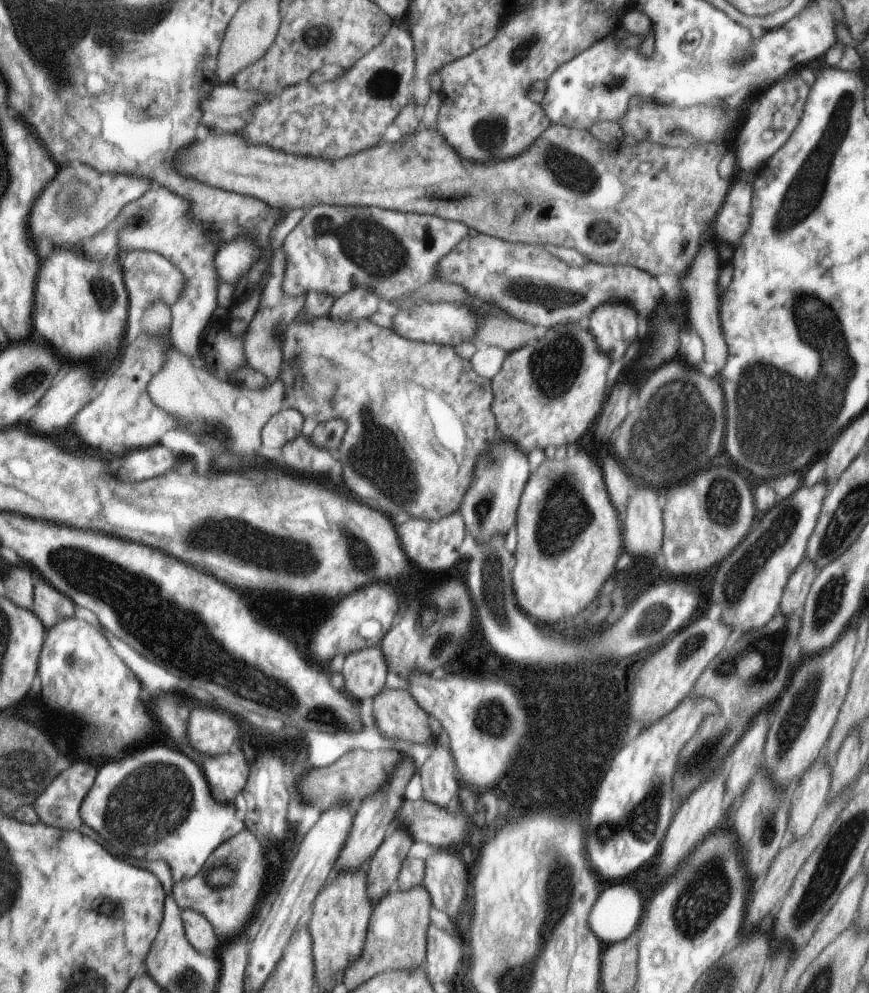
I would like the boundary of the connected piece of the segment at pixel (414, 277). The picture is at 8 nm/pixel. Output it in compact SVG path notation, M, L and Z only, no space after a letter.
M321 204L312 207L308 213L308 216L300 222L300 224L292 231L292 234L286 239L284 248L288 252L288 272L286 272L286 280L284 280L284 290L290 294L290 296L304 296L314 291L324 292L324 294L332 294L336 298L342 298L345 296L348 290L354 289L354 286L366 286L366 288L372 288L383 302L393 303L401 305L402 296L411 294L416 288L421 288L428 282L434 282L438 279L438 262L441 262L442 258L445 258L449 253L452 253L456 249L462 240L468 237L468 228L465 223L450 221L449 219L440 218L440 216L432 214L418 214L412 212L398 212L394 210L383 209L376 206L332 206L327 204Z

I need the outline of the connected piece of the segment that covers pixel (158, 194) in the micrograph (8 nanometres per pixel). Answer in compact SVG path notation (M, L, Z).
M153 184L150 192L142 196L120 214L113 224L120 227L120 252L131 253L135 250L162 254L186 274L186 288L182 298L173 306L172 340L182 354L197 358L202 352L203 337L210 328L216 310L220 307L220 273L216 258L221 249L216 242L214 230L206 224L198 224L190 218L192 202L174 194L164 184Z

